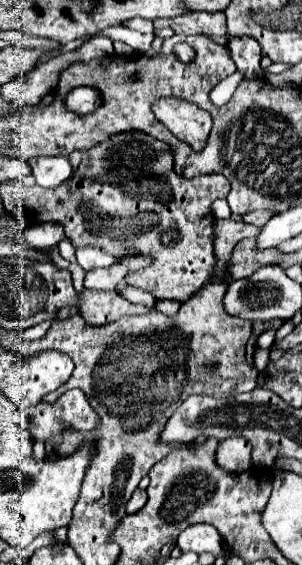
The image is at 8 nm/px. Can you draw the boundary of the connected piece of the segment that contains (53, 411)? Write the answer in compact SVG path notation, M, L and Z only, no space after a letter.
M72 388L72 390L64 392L52 404L40 402L38 406L30 408L30 412L28 412L28 430L32 434L32 440L48 444L52 448L52 452L56 452L58 444L62 442L64 432L68 432L68 430L72 430L72 432L92 432L98 426L100 426L100 416L96 416L94 408L88 402L88 396L78 388Z

